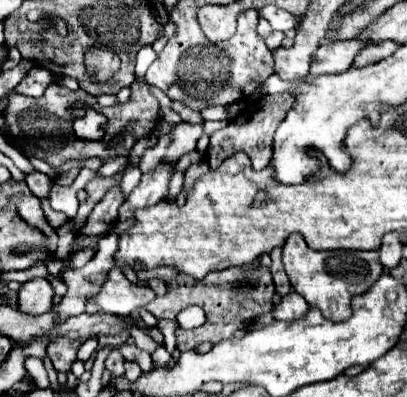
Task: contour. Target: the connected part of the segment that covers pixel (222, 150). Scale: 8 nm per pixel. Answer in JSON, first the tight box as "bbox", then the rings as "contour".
{"bbox":[209,93,293,169],"contour":[[[277,93],[277,95],[265,95],[261,97],[253,107],[249,107],[245,113],[237,115],[229,127],[215,131],[211,135],[209,143],[209,165],[211,169],[217,169],[227,157],[243,151],[251,157],[253,169],[263,169],[269,165],[273,157],[273,137],[277,131],[277,125],[285,119],[285,113],[293,105],[293,95],[291,93]]]}

